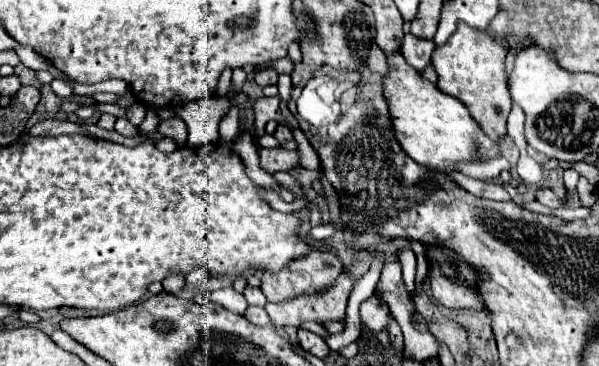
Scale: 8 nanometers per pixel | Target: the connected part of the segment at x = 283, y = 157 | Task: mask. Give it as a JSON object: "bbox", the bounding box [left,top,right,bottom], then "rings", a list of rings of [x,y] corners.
{"bbox":[259,148,299,172],"rings":[[[263,148],[259,152],[259,166],[269,172],[289,172],[291,168],[295,168],[299,164],[299,156],[295,150],[283,150],[283,148]]]}

